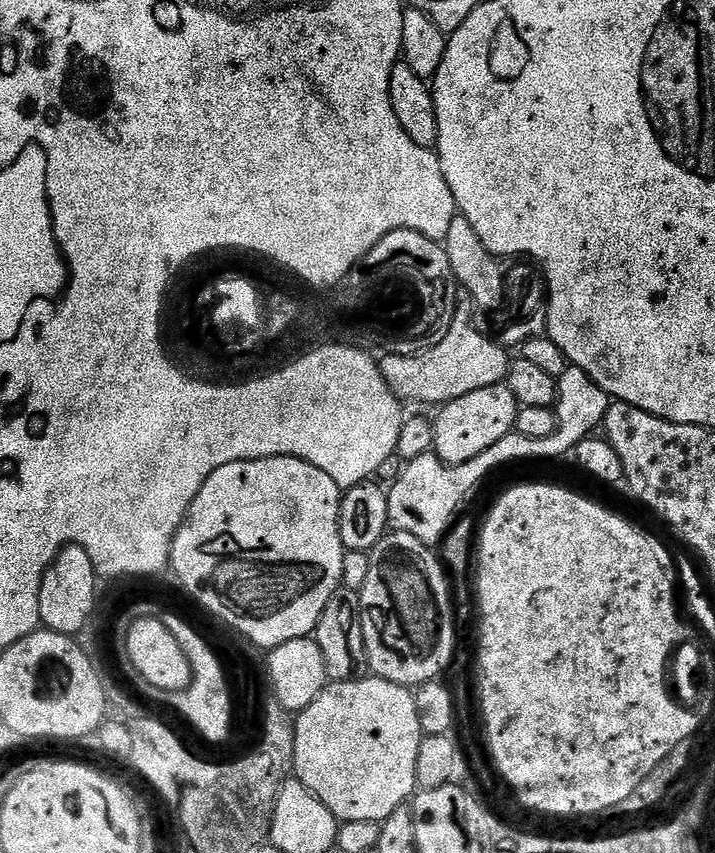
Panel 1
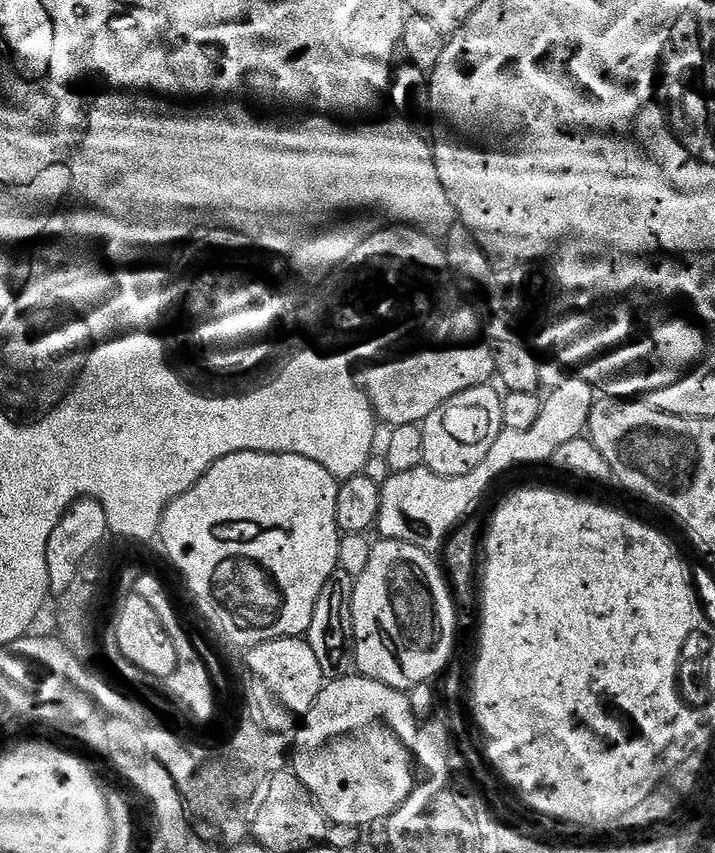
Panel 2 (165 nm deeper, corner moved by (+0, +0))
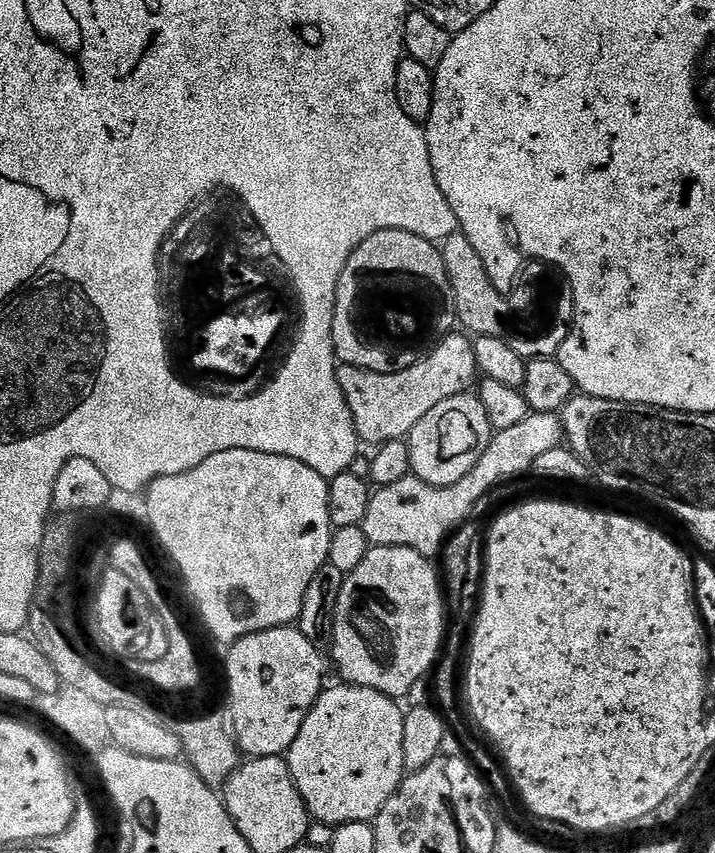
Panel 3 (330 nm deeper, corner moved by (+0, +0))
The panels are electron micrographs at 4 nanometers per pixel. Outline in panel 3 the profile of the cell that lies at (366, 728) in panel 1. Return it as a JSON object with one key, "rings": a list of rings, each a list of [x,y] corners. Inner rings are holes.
{"rings":[[[337,683],[337,688],[332,686],[325,687],[319,698],[314,702],[314,706],[310,710],[310,714],[306,714],[306,722],[302,722],[302,730],[298,730],[298,738],[294,738],[294,742],[287,750],[286,759],[288,761],[288,769],[292,775],[292,780],[296,784],[296,788],[302,794],[304,805],[308,808],[309,817],[313,821],[321,824],[345,824],[346,822],[358,822],[359,820],[375,821],[377,814],[382,810],[382,806],[386,806],[386,802],[398,790],[401,780],[404,779],[406,773],[404,771],[404,759],[402,758],[402,726],[404,725],[405,709],[399,708],[397,701],[391,696],[382,694],[378,690],[370,690],[369,688],[359,688],[353,684]]]}

